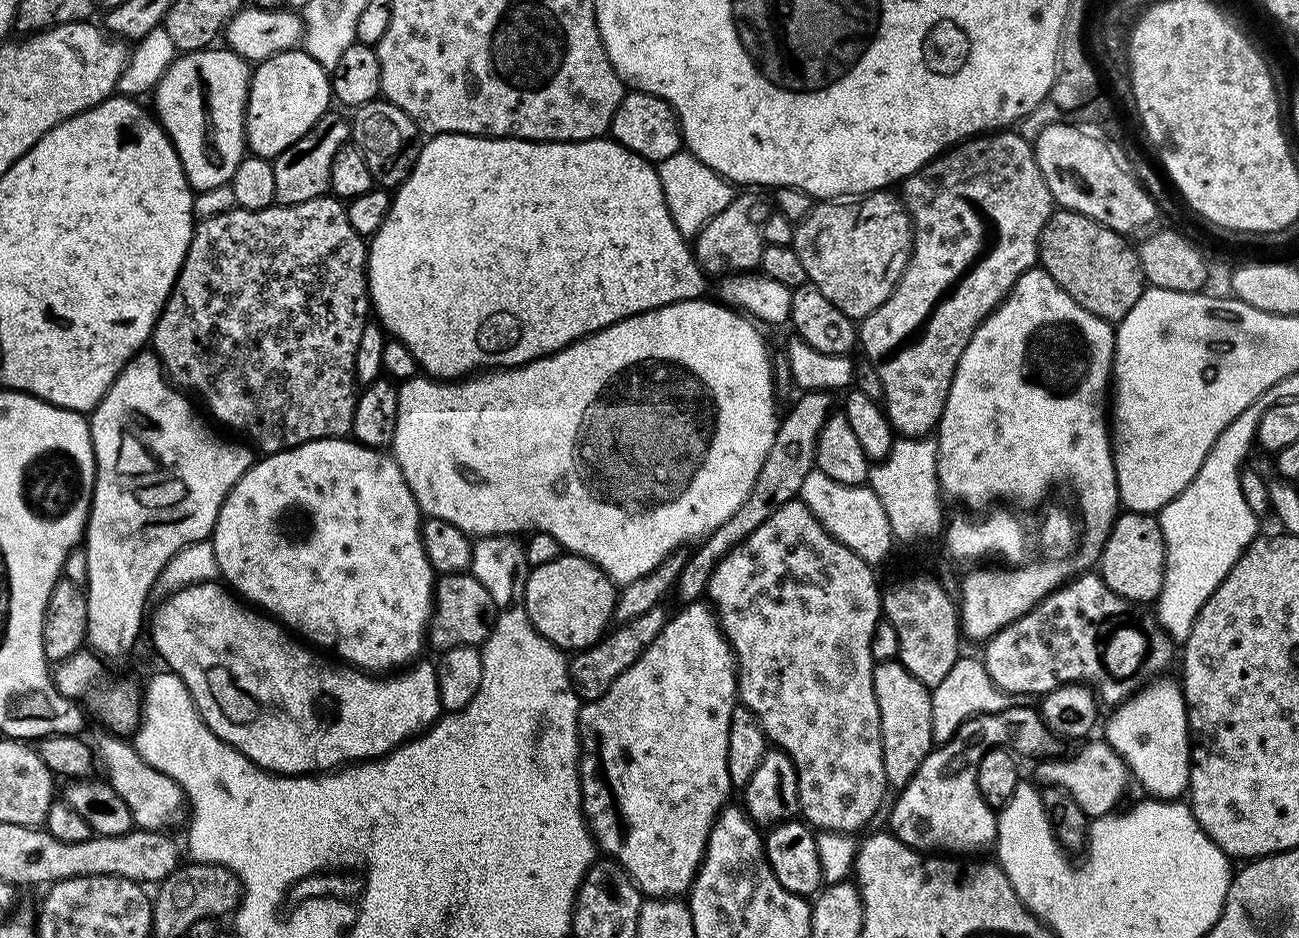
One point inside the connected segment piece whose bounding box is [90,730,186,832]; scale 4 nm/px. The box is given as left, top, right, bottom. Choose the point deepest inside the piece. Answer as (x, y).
(155, 801)

